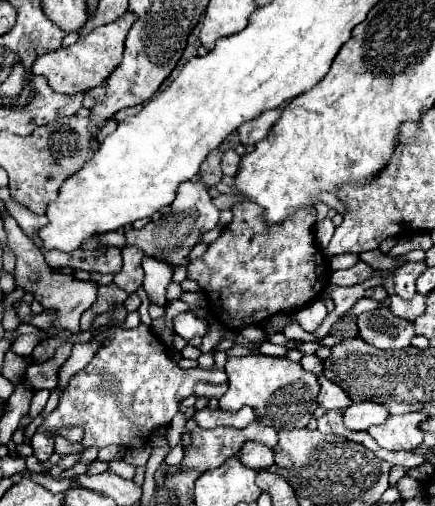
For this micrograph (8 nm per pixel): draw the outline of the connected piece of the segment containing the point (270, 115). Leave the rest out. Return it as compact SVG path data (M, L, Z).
M267 110L263 112L261 116L257 116L255 120L249 120L245 124L239 126L239 138L241 138L241 144L257 144L259 140L263 140L271 126L279 120L281 116L281 110Z

